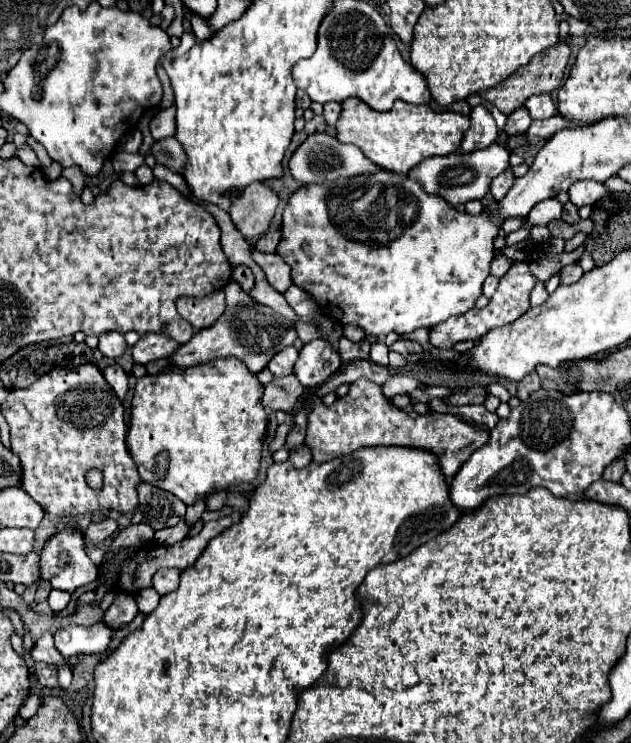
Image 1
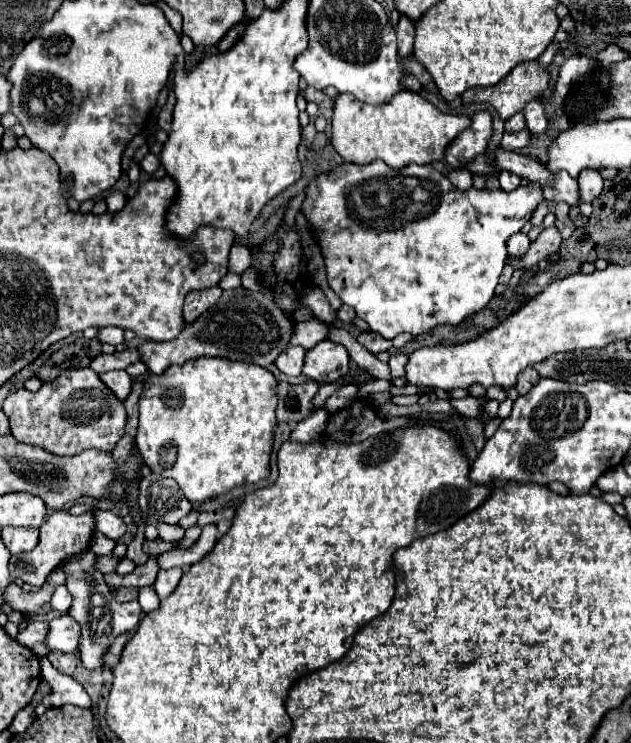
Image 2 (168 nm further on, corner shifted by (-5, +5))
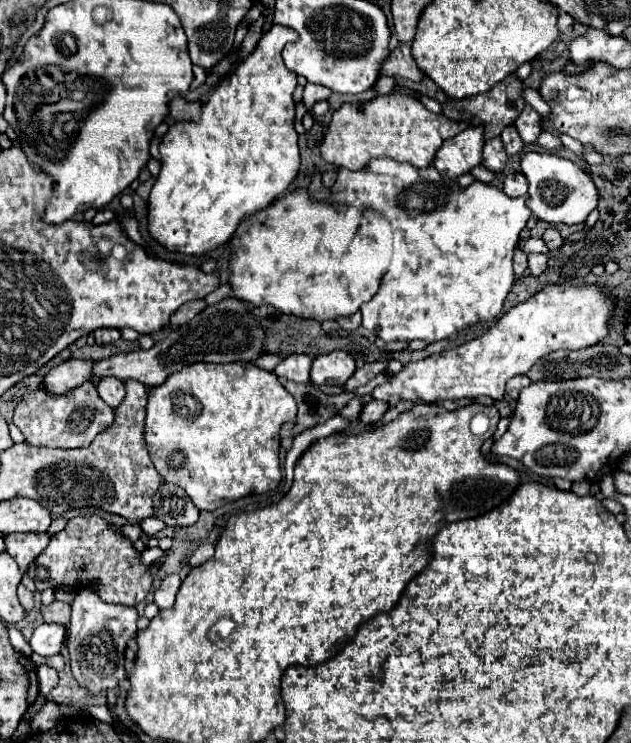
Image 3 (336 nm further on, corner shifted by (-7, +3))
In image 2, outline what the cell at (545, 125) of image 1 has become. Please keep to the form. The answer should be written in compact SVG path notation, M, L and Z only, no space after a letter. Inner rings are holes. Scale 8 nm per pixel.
M522 130L522 132L516 132L516 134L504 134L504 138L500 142L500 148L518 150L518 148L524 148L528 142L530 142L530 132Z

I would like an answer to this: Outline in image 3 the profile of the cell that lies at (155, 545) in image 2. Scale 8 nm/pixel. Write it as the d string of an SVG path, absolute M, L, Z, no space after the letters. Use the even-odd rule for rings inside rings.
M54 600L48 606L42 604L40 612L42 612L42 616L44 616L46 622L60 622L64 626L68 626L68 622L70 622L70 604L64 604L64 602L56 602Z

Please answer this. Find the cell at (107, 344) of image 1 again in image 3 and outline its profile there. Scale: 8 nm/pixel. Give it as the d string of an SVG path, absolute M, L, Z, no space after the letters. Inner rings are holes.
M100 328L100 330L94 330L92 334L94 334L98 344L112 344L112 342L122 338L120 330L116 330L116 328Z

